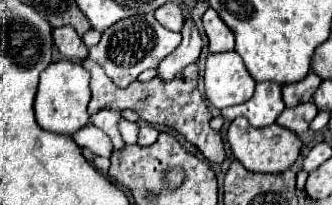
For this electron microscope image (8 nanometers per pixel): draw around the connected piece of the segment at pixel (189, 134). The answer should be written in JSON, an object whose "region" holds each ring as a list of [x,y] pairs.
{"region":[[[83,61],[83,67],[91,73],[91,103],[89,103],[89,115],[95,115],[101,109],[133,109],[137,111],[137,115],[149,123],[149,125],[167,125],[171,129],[175,129],[177,133],[181,133],[189,143],[193,143],[209,161],[213,163],[221,163],[225,159],[225,149],[223,149],[223,141],[221,135],[217,131],[213,131],[209,127],[209,107],[203,101],[199,89],[197,89],[197,65],[189,65],[185,67],[185,71],[177,73],[177,77],[165,85],[161,85],[161,81],[151,79],[145,83],[131,83],[129,87],[121,89],[117,85],[113,85],[113,81],[109,81],[109,77],[105,75],[105,71],[93,61]]]}

